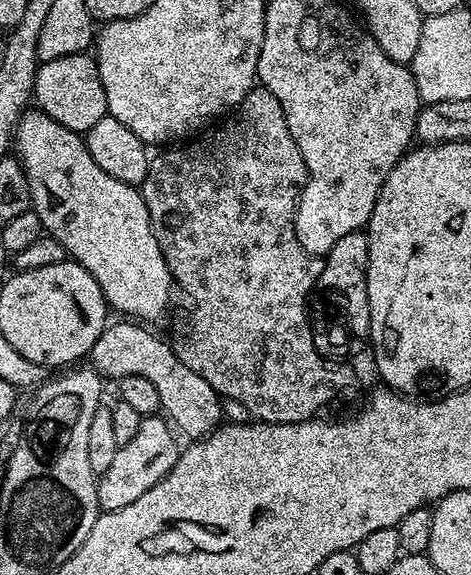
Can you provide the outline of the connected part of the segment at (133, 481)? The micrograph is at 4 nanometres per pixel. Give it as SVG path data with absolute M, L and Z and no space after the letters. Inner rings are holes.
M143 416L140 431L136 431L130 442L118 446L108 471L97 478L99 510L111 513L120 507L128 507L128 503L136 503L144 491L152 491L152 487L156 487L156 483L160 483L160 479L164 479L164 475L168 475L176 463L180 452L177 439L171 422L165 416Z

